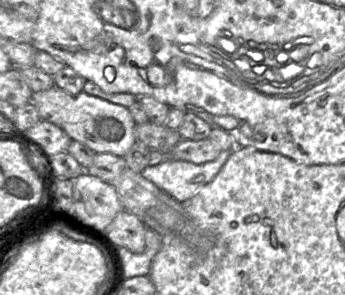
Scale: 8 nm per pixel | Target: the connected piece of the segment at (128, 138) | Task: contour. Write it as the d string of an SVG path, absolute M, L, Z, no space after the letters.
M54 86L32 94L31 103L36 107L41 120L62 128L72 140L79 141L95 153L111 153L124 156L136 142L135 122L127 107L117 105L85 93L69 94Z

